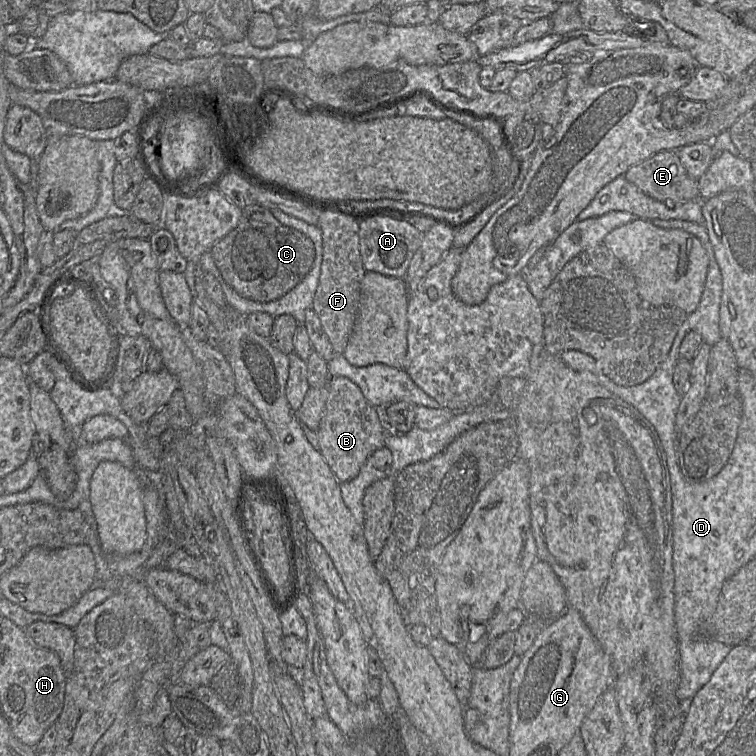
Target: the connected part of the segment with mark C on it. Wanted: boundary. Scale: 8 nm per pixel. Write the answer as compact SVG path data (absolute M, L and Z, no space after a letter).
M261 205L242 208L237 226L214 244L214 262L226 283L240 296L256 302L277 300L309 273L315 259L312 240L302 232L282 225Z

